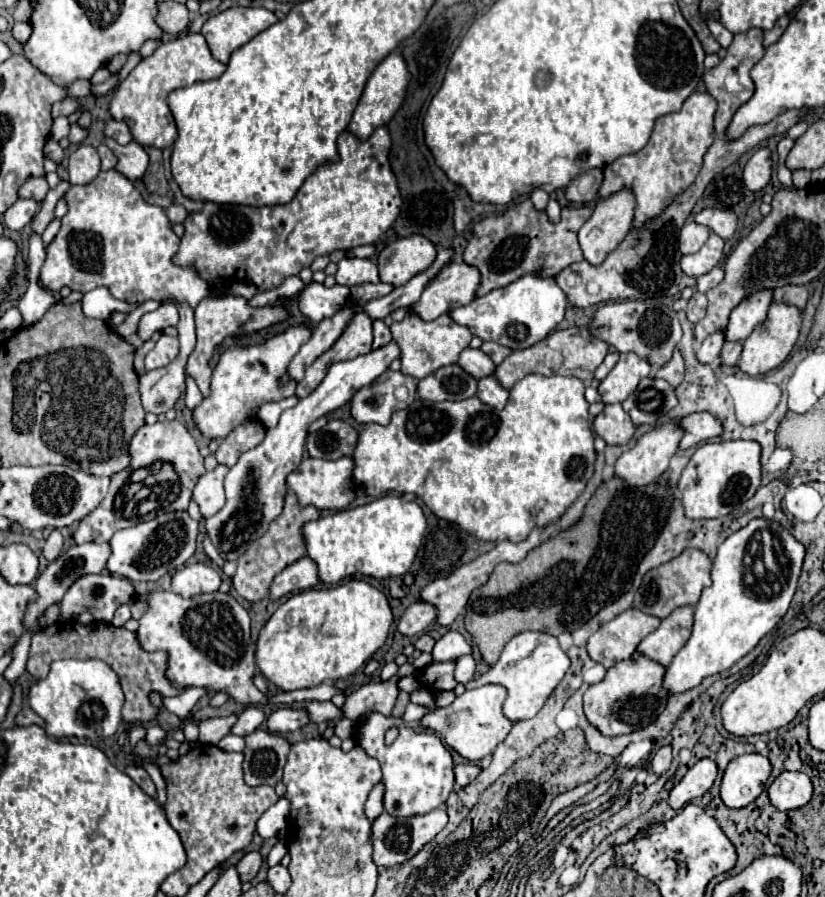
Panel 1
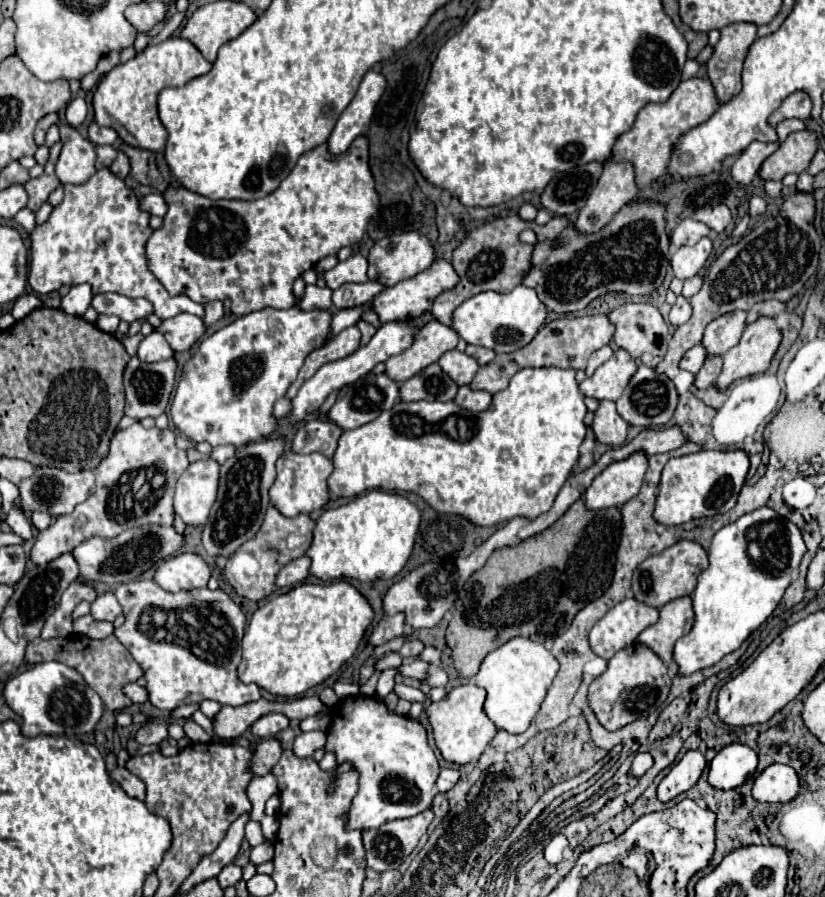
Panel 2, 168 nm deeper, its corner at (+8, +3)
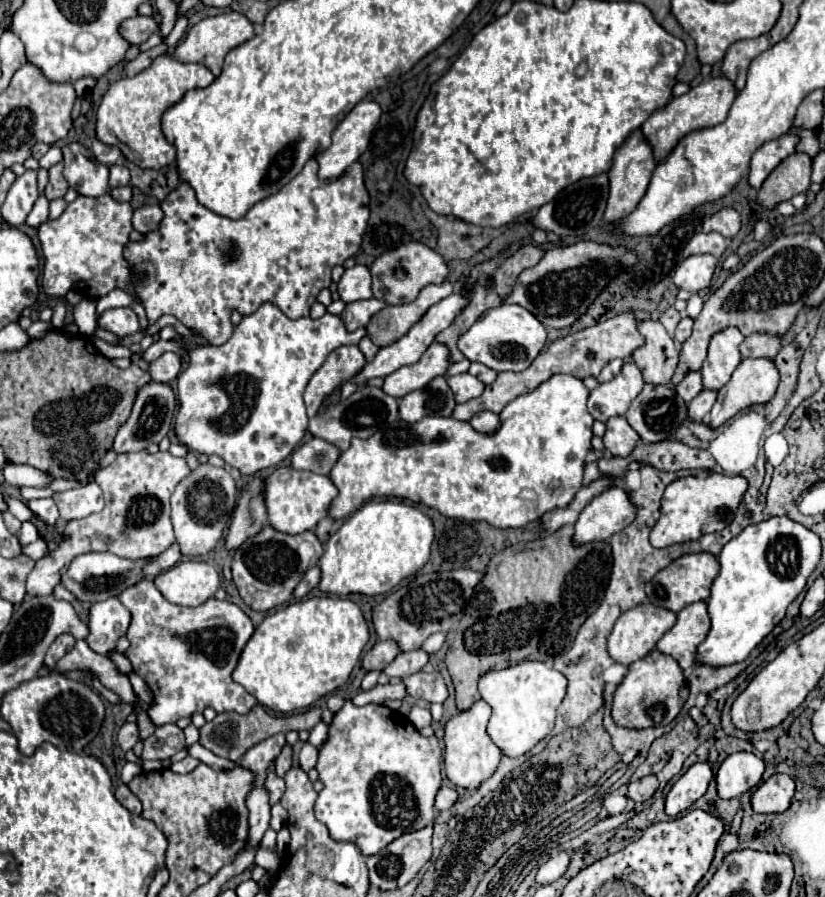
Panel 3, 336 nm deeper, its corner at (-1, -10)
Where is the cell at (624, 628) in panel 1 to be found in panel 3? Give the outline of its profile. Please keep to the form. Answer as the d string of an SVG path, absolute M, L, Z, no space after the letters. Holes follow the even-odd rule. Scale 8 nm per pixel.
M651 603L637 605L637 607L633 607L633 609L625 611L625 613L617 619L617 623L615 623L615 627L613 627L611 635L609 635L609 645L607 645L609 655L611 655L617 663L623 663L623 665L631 665L633 661L643 659L649 651L655 649L655 645L657 645L657 641L661 639L661 635L667 633L667 631L675 625L675 621L677 621L677 615L675 615L673 611L669 611L669 609L665 609L665 607L655 607L655 605L651 605Z

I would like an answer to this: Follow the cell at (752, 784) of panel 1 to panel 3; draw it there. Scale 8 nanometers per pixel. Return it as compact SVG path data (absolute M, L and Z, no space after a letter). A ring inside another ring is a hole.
M739 751L739 753L729 755L721 763L715 775L719 797L733 799L747 793L751 787L755 787L761 781L763 771L765 771L763 759L757 757L755 753Z

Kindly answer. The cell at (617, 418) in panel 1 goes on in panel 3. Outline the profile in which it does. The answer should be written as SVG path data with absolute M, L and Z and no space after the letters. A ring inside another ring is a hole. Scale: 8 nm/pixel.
M611 417L607 421L607 433L603 435L605 449L617 457L627 457L639 443L639 435L627 423L625 417Z

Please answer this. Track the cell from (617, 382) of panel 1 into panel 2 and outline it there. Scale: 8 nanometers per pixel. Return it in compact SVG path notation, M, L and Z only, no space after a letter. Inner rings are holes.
M618 348L612 358L594 372L594 376L580 384L580 390L584 396L592 396L596 400L618 400L636 368L638 366L632 356L624 348Z

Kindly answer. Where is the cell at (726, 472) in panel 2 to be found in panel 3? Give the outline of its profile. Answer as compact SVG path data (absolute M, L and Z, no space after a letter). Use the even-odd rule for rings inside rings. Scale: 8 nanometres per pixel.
M709 473L707 477L681 477L667 485L663 499L661 499L661 517L657 519L655 527L651 529L649 541L653 547L663 549L675 543L695 541L705 533L715 533L725 529L735 515L737 505L747 489L747 481L743 477L729 477L719 473Z

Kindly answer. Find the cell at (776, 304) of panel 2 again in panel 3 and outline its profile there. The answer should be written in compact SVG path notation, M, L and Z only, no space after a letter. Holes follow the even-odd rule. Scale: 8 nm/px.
M749 335L741 343L741 357L763 357L763 359L773 359L781 349L781 339L779 337L765 337L765 335Z

